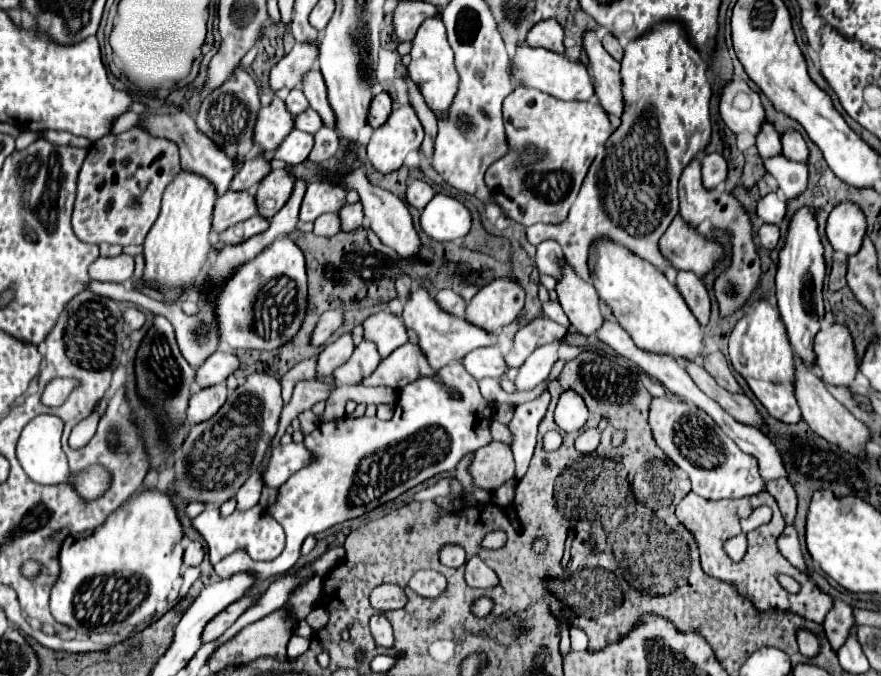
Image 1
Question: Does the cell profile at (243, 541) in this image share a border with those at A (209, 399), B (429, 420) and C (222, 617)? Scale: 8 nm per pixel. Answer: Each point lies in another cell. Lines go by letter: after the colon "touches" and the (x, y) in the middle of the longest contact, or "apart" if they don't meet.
A: apart
B: touches (249, 554)
C: apart

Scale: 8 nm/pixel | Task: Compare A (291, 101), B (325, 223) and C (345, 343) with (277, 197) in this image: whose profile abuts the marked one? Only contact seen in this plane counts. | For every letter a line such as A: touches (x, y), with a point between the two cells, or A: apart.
A: apart
B: apart
C: apart

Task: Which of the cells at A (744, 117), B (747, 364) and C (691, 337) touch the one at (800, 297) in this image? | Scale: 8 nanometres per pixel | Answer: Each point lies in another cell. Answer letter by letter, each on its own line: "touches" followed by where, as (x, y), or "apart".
A: apart
B: touches (786, 332)
C: apart

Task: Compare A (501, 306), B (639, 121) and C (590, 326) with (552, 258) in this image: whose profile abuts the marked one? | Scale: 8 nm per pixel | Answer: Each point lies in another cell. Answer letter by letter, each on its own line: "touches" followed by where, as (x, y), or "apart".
A: apart
B: touches (556, 242)
C: touches (560, 268)

